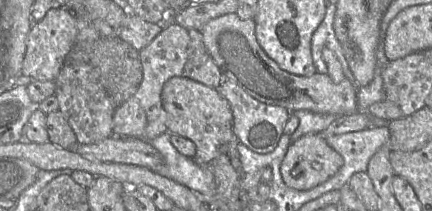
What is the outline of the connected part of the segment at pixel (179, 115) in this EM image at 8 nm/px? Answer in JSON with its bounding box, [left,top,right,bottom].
[161,76,235,166]

